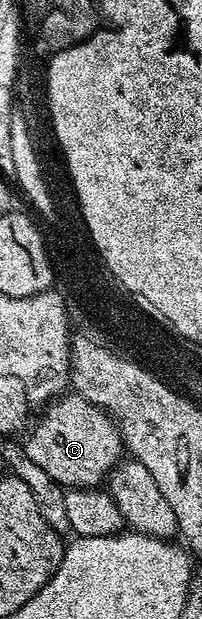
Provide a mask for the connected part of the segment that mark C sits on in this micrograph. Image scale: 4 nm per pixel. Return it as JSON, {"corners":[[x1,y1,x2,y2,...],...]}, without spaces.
{"corners":[[73,391,57,397,43,410,43,413,44,418,36,426,33,424,27,430,29,433,28,438,24,441,24,453,28,456,29,463,37,465,50,480,64,485,65,490,95,489,103,486,112,470,122,461,122,455,120,455,122,442,116,422,103,409,99,409,97,405,90,403,79,393]]}

